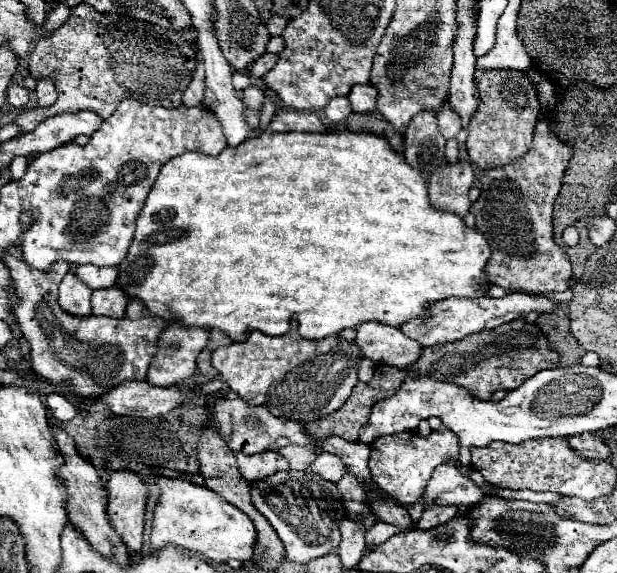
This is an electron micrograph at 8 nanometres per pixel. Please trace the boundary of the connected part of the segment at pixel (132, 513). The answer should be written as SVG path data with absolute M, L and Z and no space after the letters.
M119 470L105 482L107 518L115 532L133 554L141 552L147 488L139 476L129 470Z

